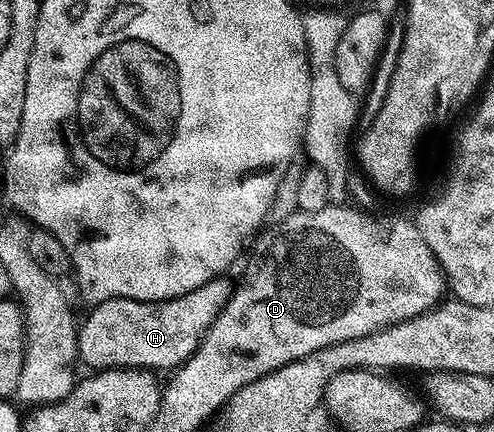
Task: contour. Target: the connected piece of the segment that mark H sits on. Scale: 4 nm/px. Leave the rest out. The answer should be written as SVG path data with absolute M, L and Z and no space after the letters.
M225 277L213 278L208 284L196 288L179 298L163 302L141 302L131 298L109 298L97 303L86 319L81 319L78 328L78 357L81 365L91 366L91 371L116 370L119 368L145 368L151 372L173 371L187 362L198 351L202 337L210 331L210 325L218 319L218 313L226 306L232 286Z

